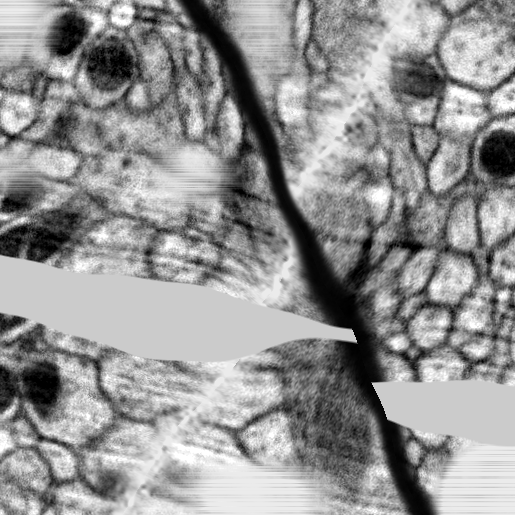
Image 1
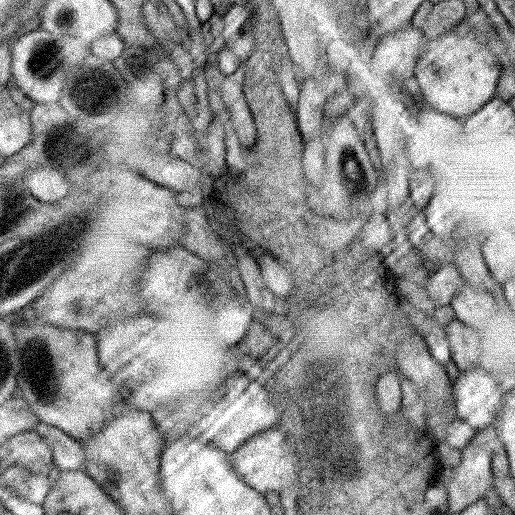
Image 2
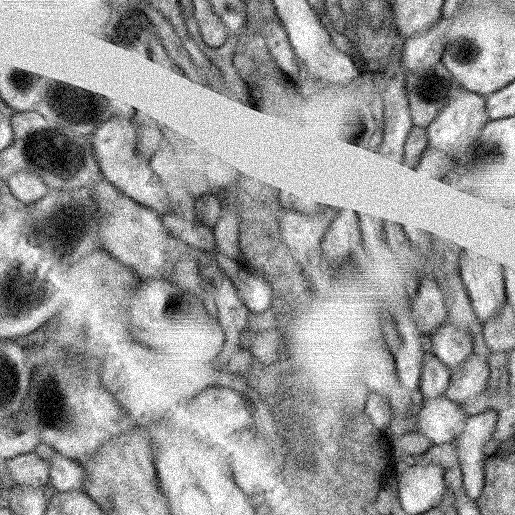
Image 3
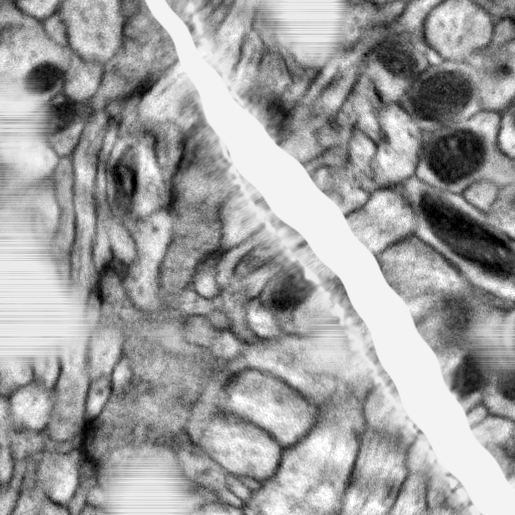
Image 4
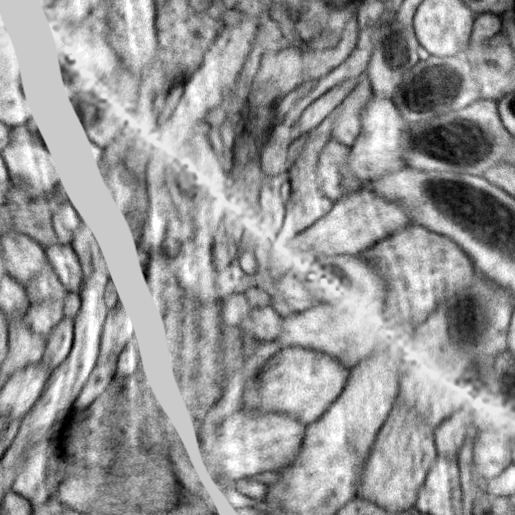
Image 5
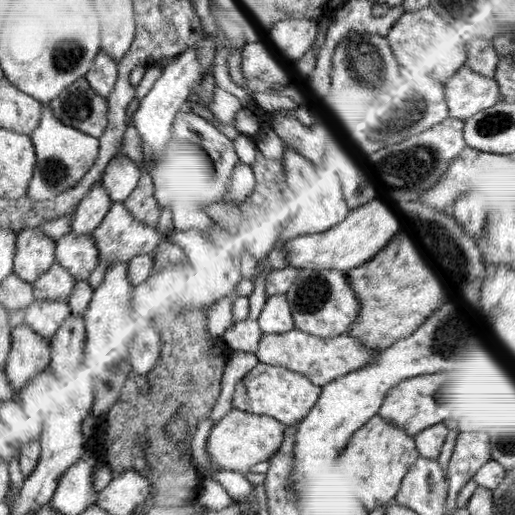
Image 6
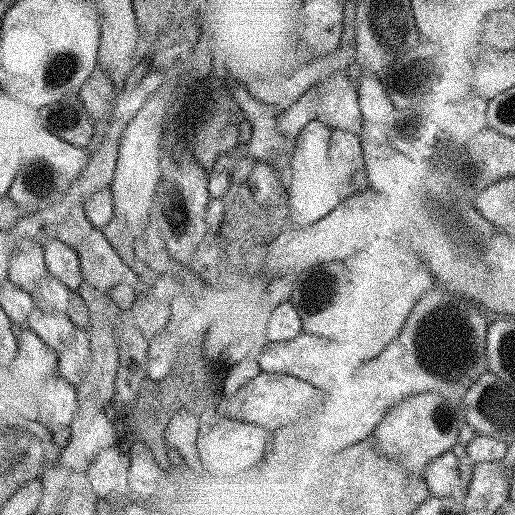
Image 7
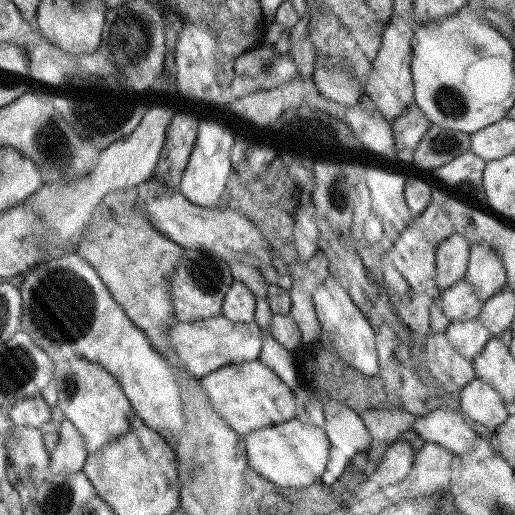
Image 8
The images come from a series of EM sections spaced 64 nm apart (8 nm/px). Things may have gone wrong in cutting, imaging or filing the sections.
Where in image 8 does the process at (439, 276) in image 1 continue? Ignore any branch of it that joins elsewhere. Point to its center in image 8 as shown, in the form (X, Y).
(467, 340)

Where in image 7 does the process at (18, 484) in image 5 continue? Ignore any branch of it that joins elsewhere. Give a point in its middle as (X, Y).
(107, 472)

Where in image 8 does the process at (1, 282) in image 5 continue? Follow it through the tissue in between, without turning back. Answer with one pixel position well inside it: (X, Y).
(497, 314)

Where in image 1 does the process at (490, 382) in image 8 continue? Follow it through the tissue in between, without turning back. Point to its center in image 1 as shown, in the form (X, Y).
(473, 315)

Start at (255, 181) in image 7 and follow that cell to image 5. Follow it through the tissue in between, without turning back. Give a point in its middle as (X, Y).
(273, 212)

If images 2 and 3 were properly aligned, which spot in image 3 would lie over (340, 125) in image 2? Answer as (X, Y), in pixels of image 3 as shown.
(345, 89)

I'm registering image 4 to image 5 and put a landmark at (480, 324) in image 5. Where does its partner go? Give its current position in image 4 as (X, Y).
(474, 324)

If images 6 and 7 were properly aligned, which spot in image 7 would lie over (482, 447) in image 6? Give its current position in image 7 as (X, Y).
(497, 484)

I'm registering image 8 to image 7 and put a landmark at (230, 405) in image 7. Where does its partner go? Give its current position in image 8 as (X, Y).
(289, 402)

